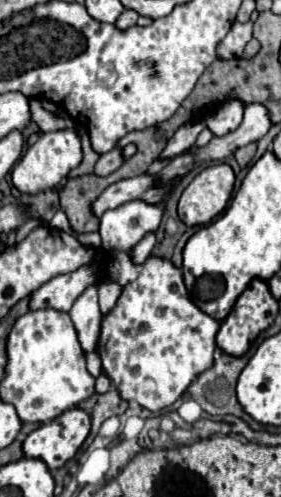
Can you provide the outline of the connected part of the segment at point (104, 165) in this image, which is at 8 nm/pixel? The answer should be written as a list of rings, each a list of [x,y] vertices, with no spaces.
[[[112,148],[110,152],[102,154],[96,162],[96,168],[94,168],[94,174],[96,176],[108,176],[112,174],[114,170],[118,170],[120,166],[124,164],[124,156],[122,156],[122,148]]]

